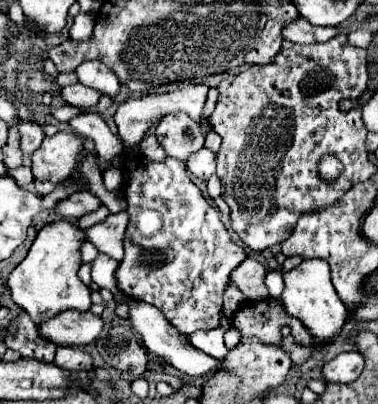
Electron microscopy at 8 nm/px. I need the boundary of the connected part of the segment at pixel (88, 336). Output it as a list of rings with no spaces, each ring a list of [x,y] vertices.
[[[65,311],[39,327],[41,337],[51,339],[57,345],[87,345],[95,341],[103,331],[103,319],[91,311]]]

